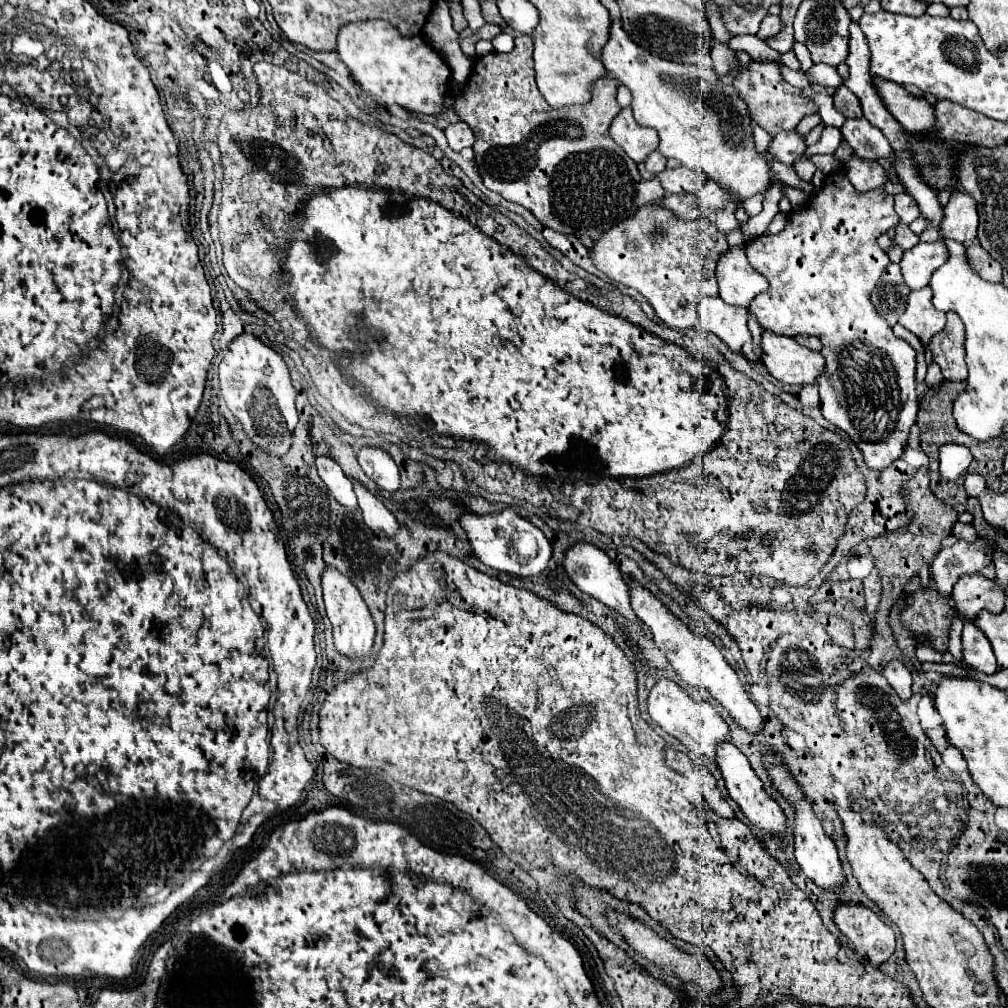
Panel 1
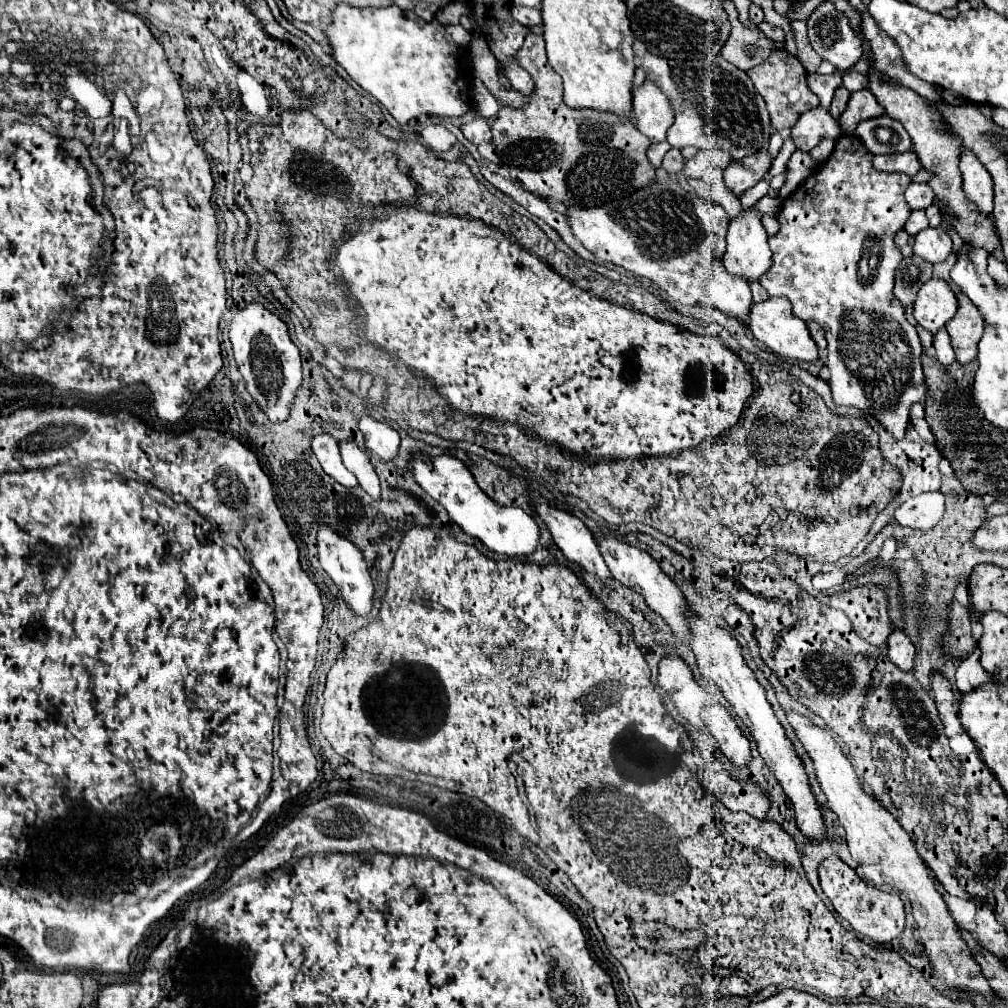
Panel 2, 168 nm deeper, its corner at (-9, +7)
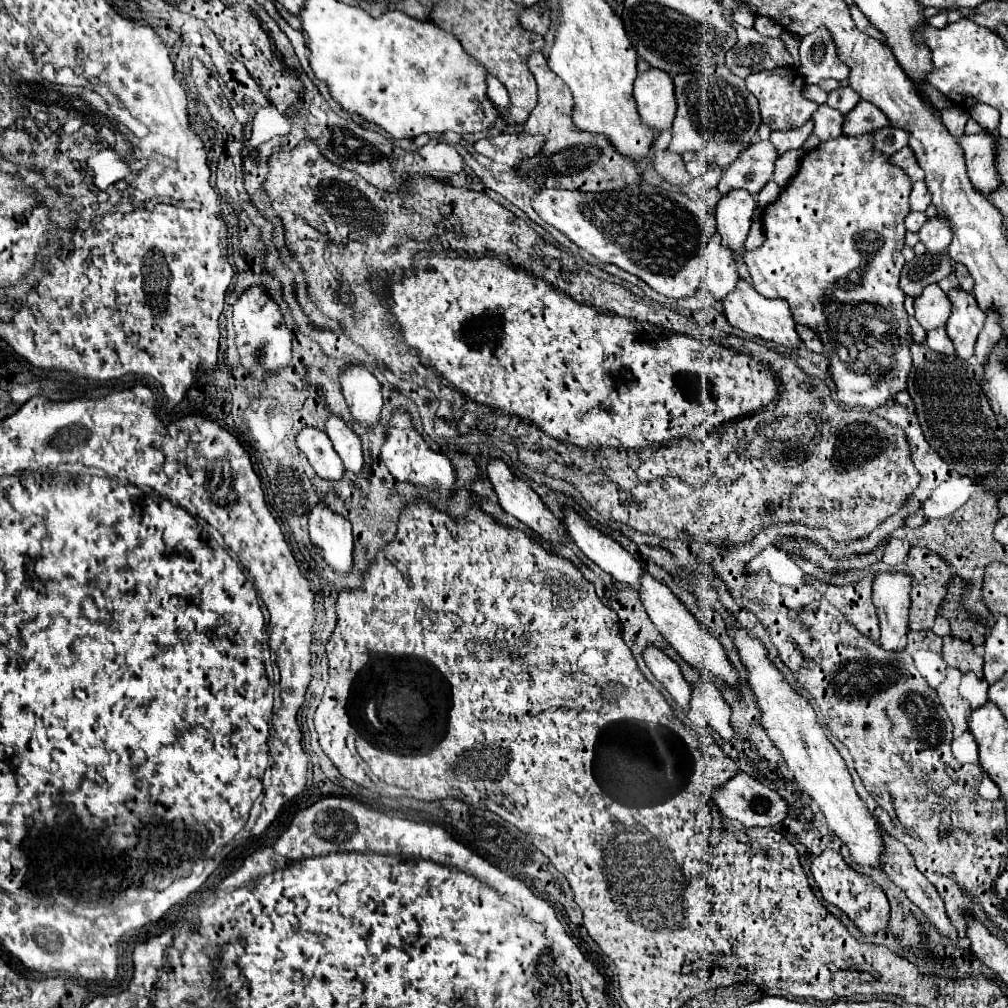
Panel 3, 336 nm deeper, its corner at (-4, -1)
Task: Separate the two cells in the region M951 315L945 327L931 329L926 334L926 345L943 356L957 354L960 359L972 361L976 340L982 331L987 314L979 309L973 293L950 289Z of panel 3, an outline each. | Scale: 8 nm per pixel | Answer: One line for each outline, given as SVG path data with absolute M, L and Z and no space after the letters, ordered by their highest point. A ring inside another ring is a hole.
M950 289L947 293L951 303L951 315L945 325L955 348L955 354L963 360L972 361L976 340L982 331L987 314L979 309L973 293Z
M937 327L937 329L927 331L925 342L930 349L942 353L943 356L955 354L954 344L950 340L950 336L946 332L945 327Z

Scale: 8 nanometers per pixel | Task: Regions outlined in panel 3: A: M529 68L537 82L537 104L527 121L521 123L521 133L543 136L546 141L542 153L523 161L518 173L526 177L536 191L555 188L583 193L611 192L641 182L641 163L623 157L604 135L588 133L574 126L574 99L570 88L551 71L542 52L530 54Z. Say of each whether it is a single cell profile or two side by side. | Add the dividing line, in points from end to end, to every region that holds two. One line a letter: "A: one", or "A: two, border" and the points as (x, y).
A: one

